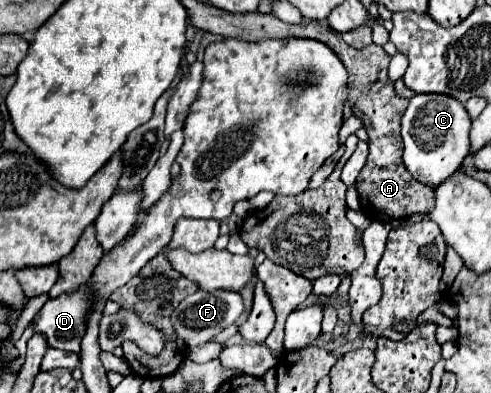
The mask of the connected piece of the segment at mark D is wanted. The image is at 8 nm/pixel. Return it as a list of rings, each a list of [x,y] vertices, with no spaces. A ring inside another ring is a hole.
[[[79,287],[77,291],[73,291],[71,295],[61,295],[57,299],[47,301],[41,311],[35,315],[33,319],[33,331],[43,335],[47,339],[47,345],[53,349],[63,349],[63,351],[71,351],[71,353],[79,353],[79,345],[81,345],[81,337],[85,333],[85,315],[89,313],[89,293]]]

